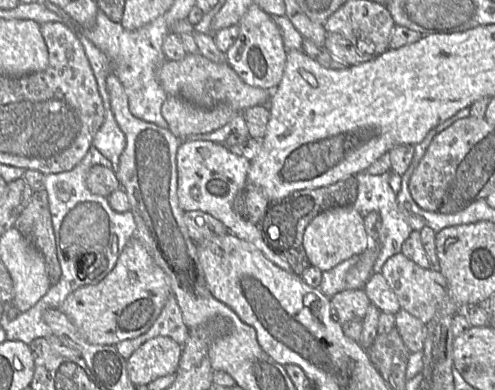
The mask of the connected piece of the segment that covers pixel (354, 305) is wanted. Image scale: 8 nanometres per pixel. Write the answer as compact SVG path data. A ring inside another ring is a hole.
M344 289L330 298L330 304L332 315L342 325L353 319L362 320L371 302L363 289Z

